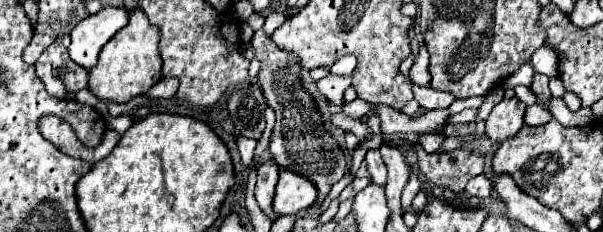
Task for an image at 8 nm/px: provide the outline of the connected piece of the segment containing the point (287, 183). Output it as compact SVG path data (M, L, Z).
M289 170L279 172L279 182L273 198L273 210L277 210L277 214L297 214L309 208L315 202L315 198L317 190L307 178L293 174Z

